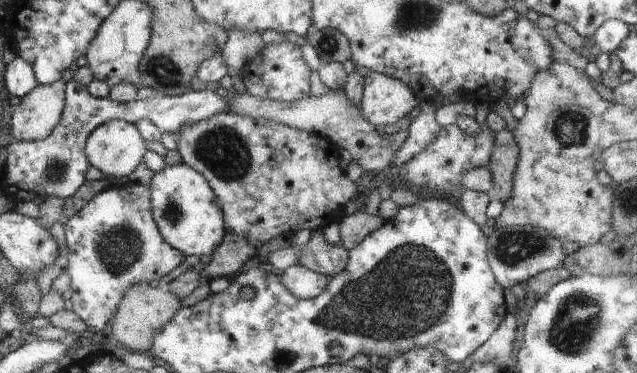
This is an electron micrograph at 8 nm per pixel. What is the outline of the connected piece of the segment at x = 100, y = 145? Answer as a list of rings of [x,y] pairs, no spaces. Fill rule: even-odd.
[[[120,119],[105,122],[95,128],[87,138],[85,146],[88,162],[103,172],[107,178],[132,174],[143,161],[146,151],[145,140],[140,136],[136,125]]]

